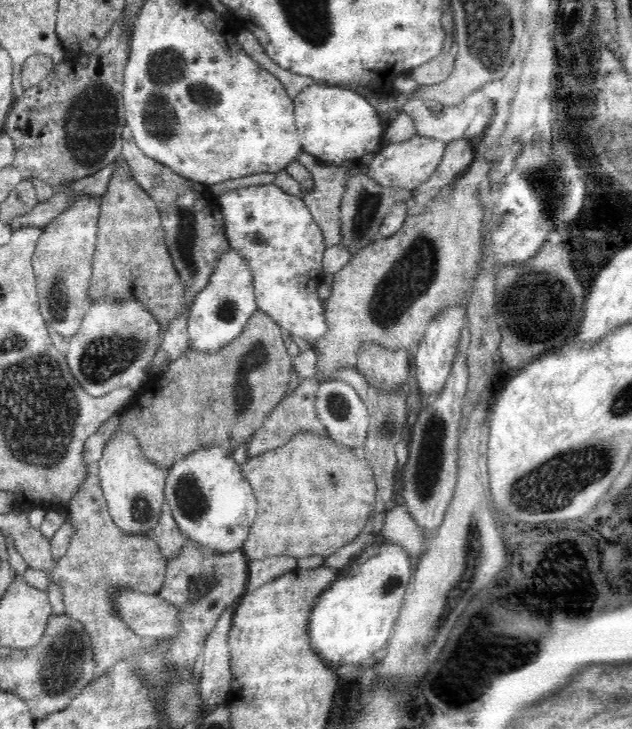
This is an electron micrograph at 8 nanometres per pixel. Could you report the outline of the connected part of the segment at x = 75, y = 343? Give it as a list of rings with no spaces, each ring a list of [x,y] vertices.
[[[98,299],[86,307],[77,334],[68,344],[67,363],[86,392],[99,397],[129,386],[139,390],[151,377],[151,362],[162,343],[162,327],[156,317],[136,299]]]

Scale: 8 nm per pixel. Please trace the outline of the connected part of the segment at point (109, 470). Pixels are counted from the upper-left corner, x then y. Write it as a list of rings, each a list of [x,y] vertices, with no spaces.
[[[130,433],[112,437],[105,444],[94,470],[99,475],[110,516],[116,525],[130,535],[151,535],[165,500],[165,478],[168,470],[144,457],[140,441]]]

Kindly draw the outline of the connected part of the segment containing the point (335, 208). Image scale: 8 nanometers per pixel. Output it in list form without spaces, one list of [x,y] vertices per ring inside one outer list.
[[[303,150],[298,153],[296,157],[298,161],[306,169],[312,173],[314,180],[314,188],[303,196],[303,202],[306,207],[310,209],[313,219],[316,224],[322,229],[322,236],[324,237],[324,245],[330,248],[341,242],[341,204],[344,193],[346,192],[346,183],[351,175],[351,171],[346,166],[336,166],[325,161],[318,160],[314,155]]]

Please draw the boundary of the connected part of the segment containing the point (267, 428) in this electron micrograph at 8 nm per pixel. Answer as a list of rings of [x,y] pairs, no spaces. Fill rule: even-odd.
[[[304,378],[299,380],[298,386],[286,395],[270,413],[267,421],[258,429],[248,440],[247,452],[249,457],[257,457],[266,451],[277,449],[290,442],[296,432],[315,432],[318,436],[326,438],[327,430],[324,424],[320,422],[315,411],[316,393],[319,382],[314,378]]]

